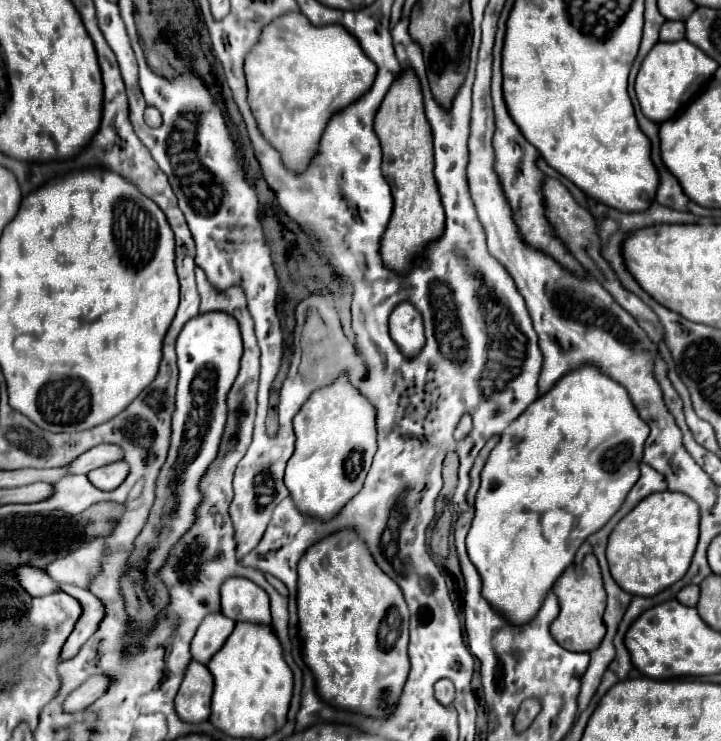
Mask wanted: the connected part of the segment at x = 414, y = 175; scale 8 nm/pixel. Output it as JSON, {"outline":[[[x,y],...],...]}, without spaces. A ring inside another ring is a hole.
{"outline":[[[406,68],[396,76],[396,84],[390,86],[376,112],[374,130],[382,144],[382,174],[390,184],[394,196],[394,210],[390,224],[382,236],[380,254],[386,266],[404,274],[408,272],[412,258],[420,254],[428,242],[440,238],[444,230],[444,210],[432,174],[432,130],[424,116],[420,82],[412,68]]]}

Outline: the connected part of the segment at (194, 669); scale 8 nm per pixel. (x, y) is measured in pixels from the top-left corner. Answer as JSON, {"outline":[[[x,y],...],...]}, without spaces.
{"outline":[[[190,660],[176,696],[178,716],[186,722],[206,720],[210,716],[212,690],[214,690],[214,678],[210,670],[204,664]]]}

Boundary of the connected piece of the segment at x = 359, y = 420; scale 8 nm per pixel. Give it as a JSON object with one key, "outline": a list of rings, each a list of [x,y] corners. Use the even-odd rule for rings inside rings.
{"outline":[[[340,372],[332,384],[314,390],[292,420],[296,450],[286,466],[286,488],[294,504],[308,516],[330,520],[340,508],[360,492],[376,452],[376,408],[356,386],[350,384],[348,372]],[[350,452],[362,454],[362,468],[346,470],[344,460]]]}

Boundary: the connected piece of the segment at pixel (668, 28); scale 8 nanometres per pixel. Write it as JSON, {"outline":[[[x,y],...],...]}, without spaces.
{"outline":[[[664,22],[660,28],[662,42],[676,42],[684,38],[684,22]]]}

